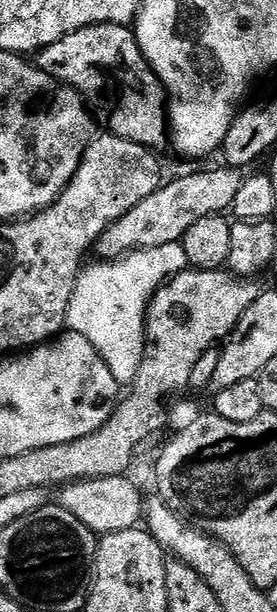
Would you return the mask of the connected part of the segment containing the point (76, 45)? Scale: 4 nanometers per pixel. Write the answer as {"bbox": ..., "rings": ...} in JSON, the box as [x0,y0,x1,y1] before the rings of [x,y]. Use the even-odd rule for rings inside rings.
{"bbox":[34,25,169,151],"rings":[[[91,25],[82,31],[74,31],[62,39],[58,39],[58,43],[52,43],[50,47],[40,50],[39,53],[35,54],[34,63],[39,69],[46,71],[46,75],[74,87],[95,108],[97,105],[98,108],[104,109],[104,117],[108,120],[107,128],[115,137],[144,145],[153,151],[160,151],[163,145],[169,144],[169,94],[161,85],[160,80],[156,78],[152,66],[144,58],[136,34],[129,26]]]}

